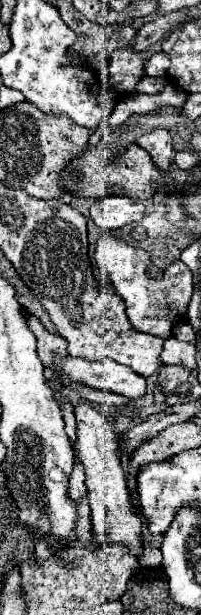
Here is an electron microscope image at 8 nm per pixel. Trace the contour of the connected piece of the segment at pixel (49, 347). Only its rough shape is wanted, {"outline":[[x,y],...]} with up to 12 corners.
{"outline":[[25,315],[31,333],[37,337],[41,363],[51,365],[53,353],[67,353],[59,333],[51,333],[43,323]]}

